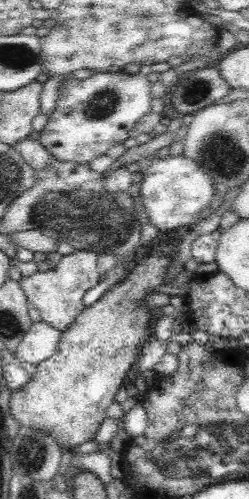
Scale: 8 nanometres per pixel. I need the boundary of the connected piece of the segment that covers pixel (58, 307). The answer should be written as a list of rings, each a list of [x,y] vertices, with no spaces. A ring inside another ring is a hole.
[[[75,251],[73,254],[62,256],[54,270],[36,272],[32,276],[22,276],[20,287],[24,290],[30,306],[40,311],[42,321],[58,331],[66,330],[75,318],[82,314],[84,304],[82,297],[87,290],[94,288],[100,281],[98,274],[98,254],[89,251]]]

